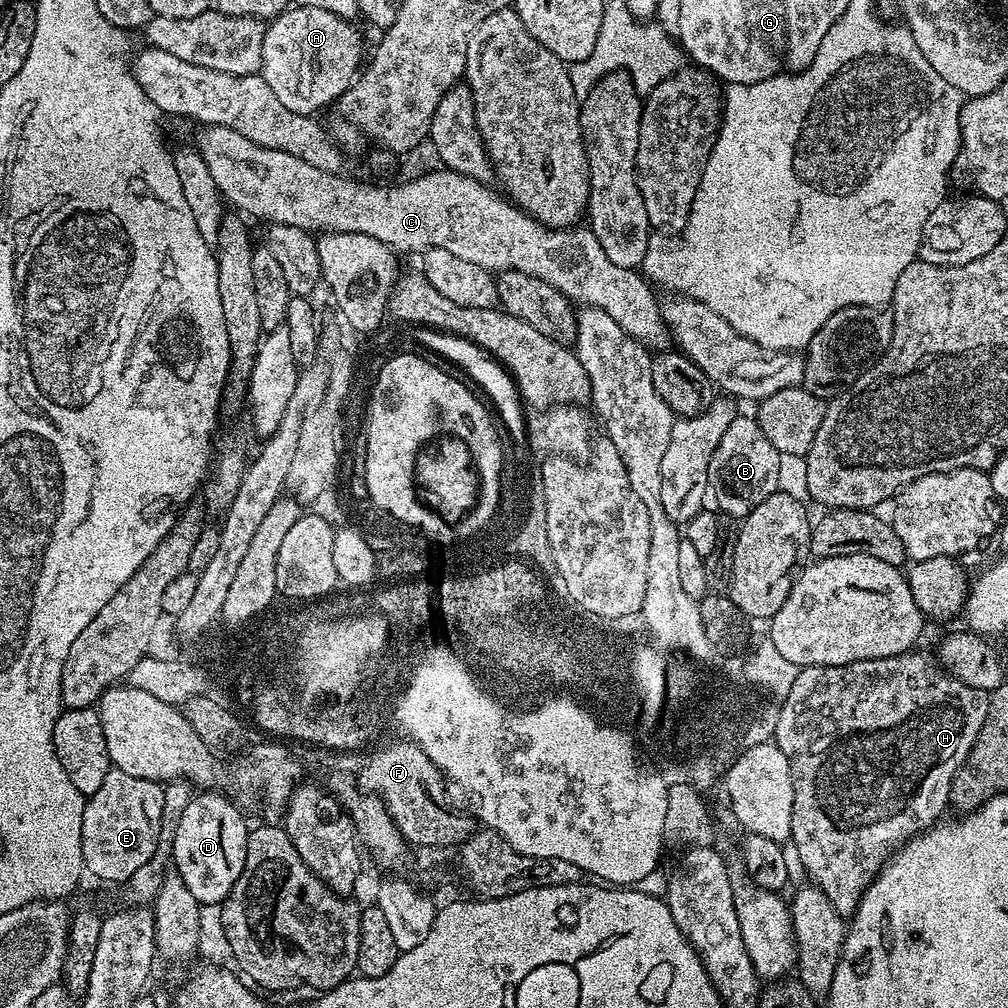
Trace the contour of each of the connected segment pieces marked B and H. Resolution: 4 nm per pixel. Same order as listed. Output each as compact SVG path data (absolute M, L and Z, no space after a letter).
M737 414L734 422L726 426L726 434L722 434L722 442L718 442L718 450L714 450L710 458L708 487L714 500L716 496L715 507L725 517L747 516L768 495L781 487L780 462L782 455L763 434L755 415Z
M909 650L890 658L859 660L842 666L810 666L800 669L794 686L791 687L790 696L778 705L778 711L775 713L777 730L774 743L788 756L793 774L791 839L795 846L798 846L807 879L824 891L840 916L851 917L860 904L860 899L864 897L865 890L876 881L876 876L883 871L885 864L889 863L908 841L933 827L943 817L940 815L943 814L944 808L949 807L948 799L954 774L958 774L962 762L966 762L966 754L970 754L982 730L982 722L988 713L988 697L989 693L974 690L966 686L966 682L958 682L958 678L948 675L933 657L931 660L930 657L923 656L920 650Z

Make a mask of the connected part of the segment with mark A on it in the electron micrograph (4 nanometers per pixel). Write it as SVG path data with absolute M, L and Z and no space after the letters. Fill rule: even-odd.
M296 5L284 9L267 23L263 36L260 75L280 99L282 106L289 107L296 114L312 116L320 108L333 105L337 97L349 88L363 61L362 42L354 27L356 26L351 21L331 14L328 10Z

